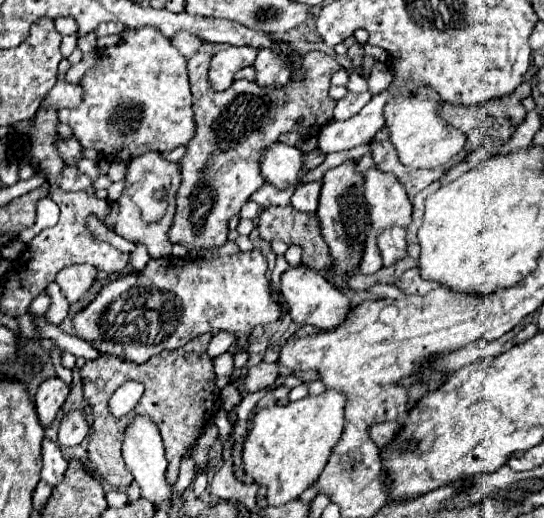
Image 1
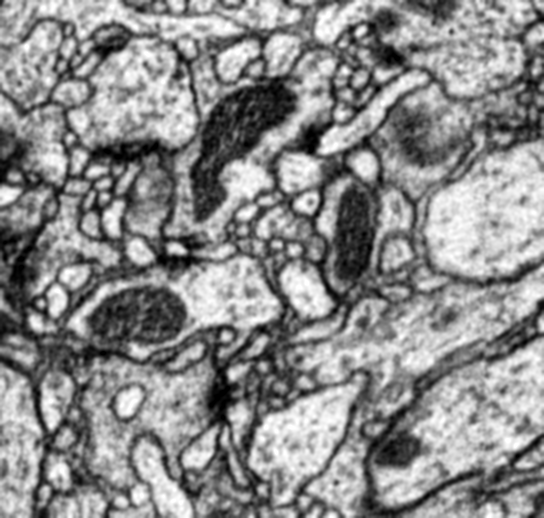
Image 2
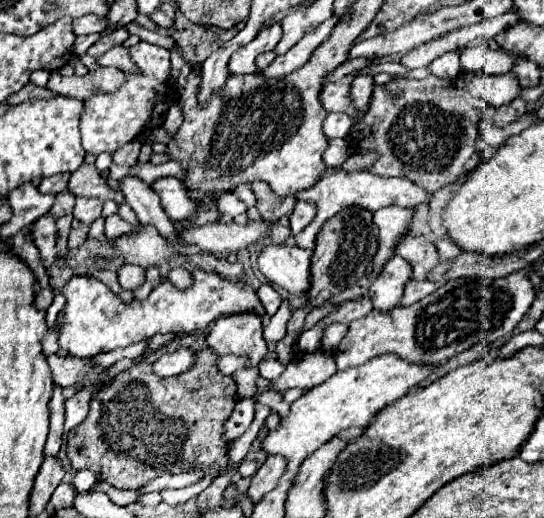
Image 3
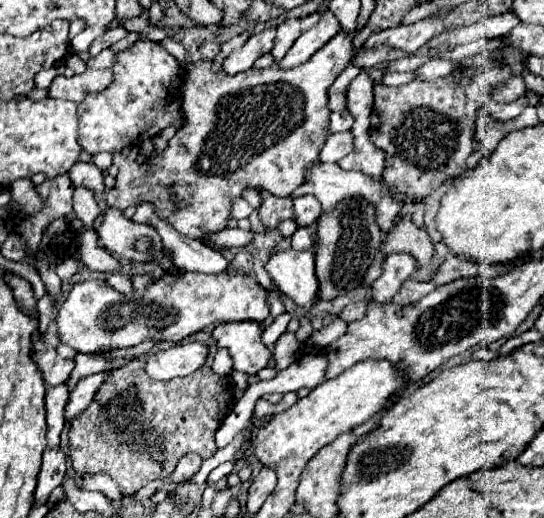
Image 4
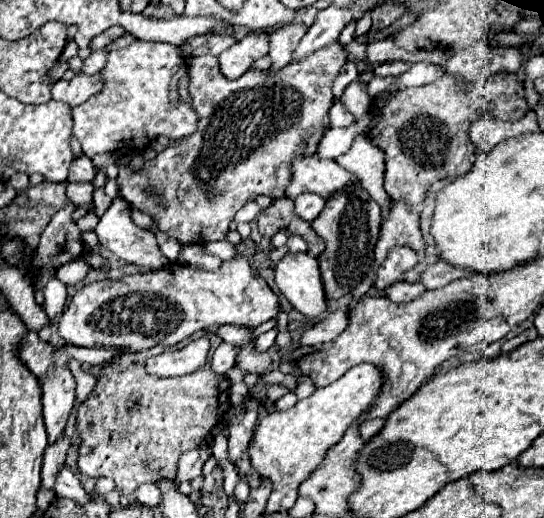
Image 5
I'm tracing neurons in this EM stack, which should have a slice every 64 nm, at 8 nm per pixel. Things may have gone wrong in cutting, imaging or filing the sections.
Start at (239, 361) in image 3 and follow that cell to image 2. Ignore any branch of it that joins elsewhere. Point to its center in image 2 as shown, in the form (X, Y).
(142, 313)

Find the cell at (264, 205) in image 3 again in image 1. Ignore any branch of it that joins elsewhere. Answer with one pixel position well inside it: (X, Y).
(281, 223)

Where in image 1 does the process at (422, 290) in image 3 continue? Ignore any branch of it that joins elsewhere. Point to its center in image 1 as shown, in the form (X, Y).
(382, 292)

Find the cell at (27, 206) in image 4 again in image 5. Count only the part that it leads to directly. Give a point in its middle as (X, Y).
(21, 182)

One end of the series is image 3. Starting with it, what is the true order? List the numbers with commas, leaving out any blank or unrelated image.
3, 4, 5, 2, 1

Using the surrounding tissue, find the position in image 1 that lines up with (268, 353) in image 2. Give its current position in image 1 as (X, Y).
(268, 353)

